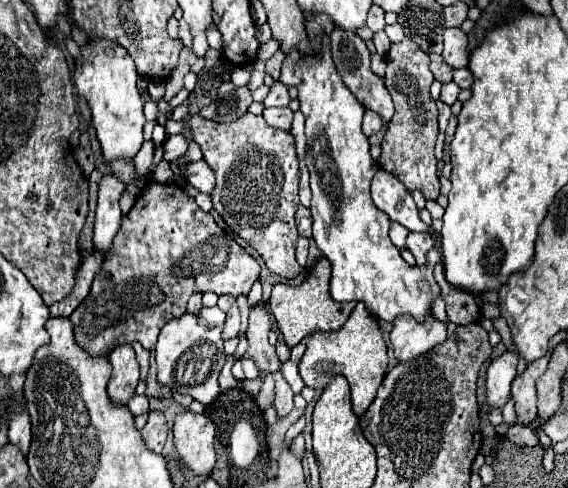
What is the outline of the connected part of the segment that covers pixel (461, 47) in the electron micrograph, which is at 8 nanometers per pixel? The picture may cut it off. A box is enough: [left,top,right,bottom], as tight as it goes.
[444,28,470,68]

